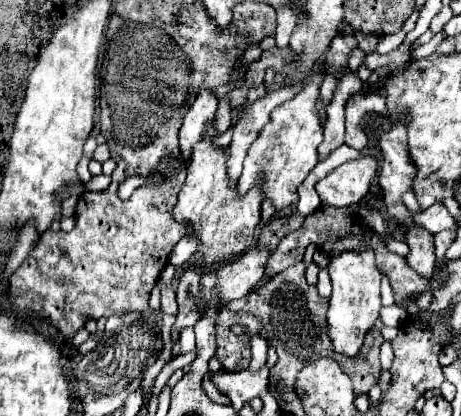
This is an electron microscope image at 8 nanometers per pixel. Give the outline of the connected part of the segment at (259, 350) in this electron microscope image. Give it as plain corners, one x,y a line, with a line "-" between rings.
258,334
252,336
250,340
252,346
252,362
250,362
250,370
258,370
266,364
266,350
268,350
268,342
264,338
260,338

